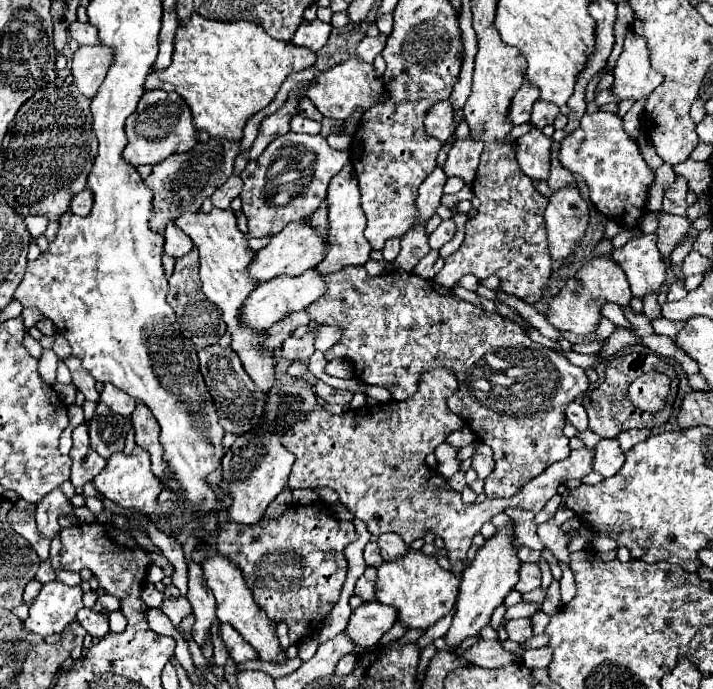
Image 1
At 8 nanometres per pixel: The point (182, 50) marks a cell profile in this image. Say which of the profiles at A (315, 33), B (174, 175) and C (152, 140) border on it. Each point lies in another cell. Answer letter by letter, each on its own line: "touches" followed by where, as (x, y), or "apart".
A: touches (303, 46)
B: touches (224, 139)
C: touches (184, 100)

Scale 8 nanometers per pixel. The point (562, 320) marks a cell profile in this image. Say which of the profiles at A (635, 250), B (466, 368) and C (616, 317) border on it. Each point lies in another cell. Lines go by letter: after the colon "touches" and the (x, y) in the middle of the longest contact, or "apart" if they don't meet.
A: touches (624, 274)
B: apart
C: touches (609, 302)

